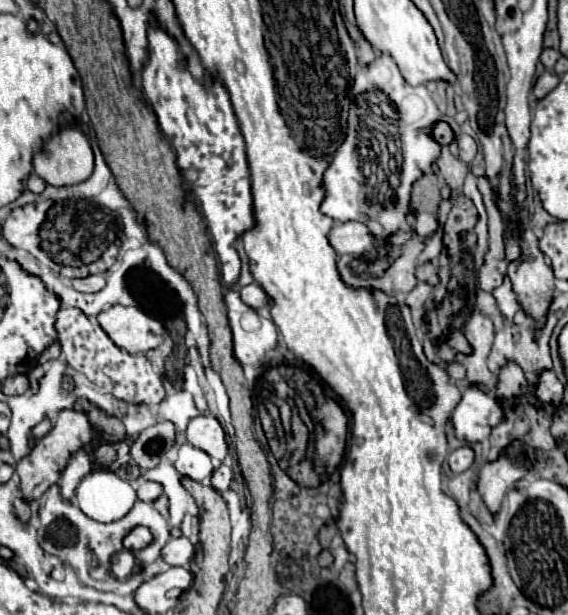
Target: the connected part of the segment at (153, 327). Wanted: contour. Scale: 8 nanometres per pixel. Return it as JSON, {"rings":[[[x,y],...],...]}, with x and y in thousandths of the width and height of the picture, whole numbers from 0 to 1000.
{"rings":[[[194,498],[173,511],[173,524],[180,537],[194,543],[197,556],[229,576],[261,572],[282,563],[296,546],[285,524],[236,498]]]}

